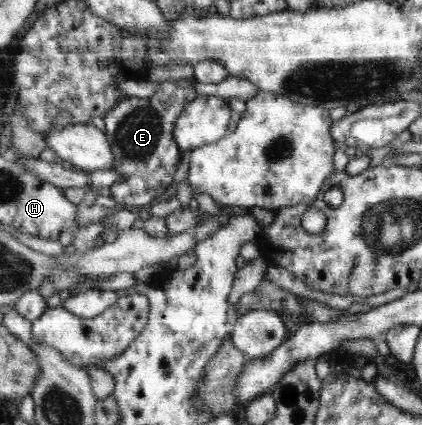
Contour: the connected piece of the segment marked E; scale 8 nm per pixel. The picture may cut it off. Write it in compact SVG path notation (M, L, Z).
M182 78L178 81L162 81L157 86L157 91L154 91L152 98L136 98L129 96L124 101L118 102L109 113L106 114L104 120L104 128L106 128L106 138L109 139L110 146L112 146L114 158L116 158L116 165L114 165L114 172L118 172L120 178L115 181L110 187L111 198L117 204L122 204L129 209L134 207L142 207L145 204L150 204L150 201L155 196L160 196L167 190L171 176L176 174L178 168L178 160L180 160L180 148L174 142L173 125L180 114L185 110L188 103L193 102L198 98L194 92L193 86L196 85L196 80Z

